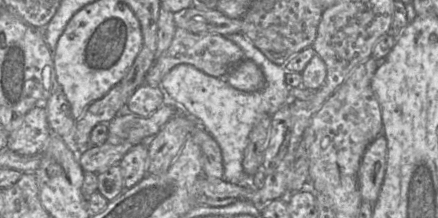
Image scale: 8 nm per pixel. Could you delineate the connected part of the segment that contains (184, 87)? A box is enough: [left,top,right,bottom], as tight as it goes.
[160,33,289,187]

